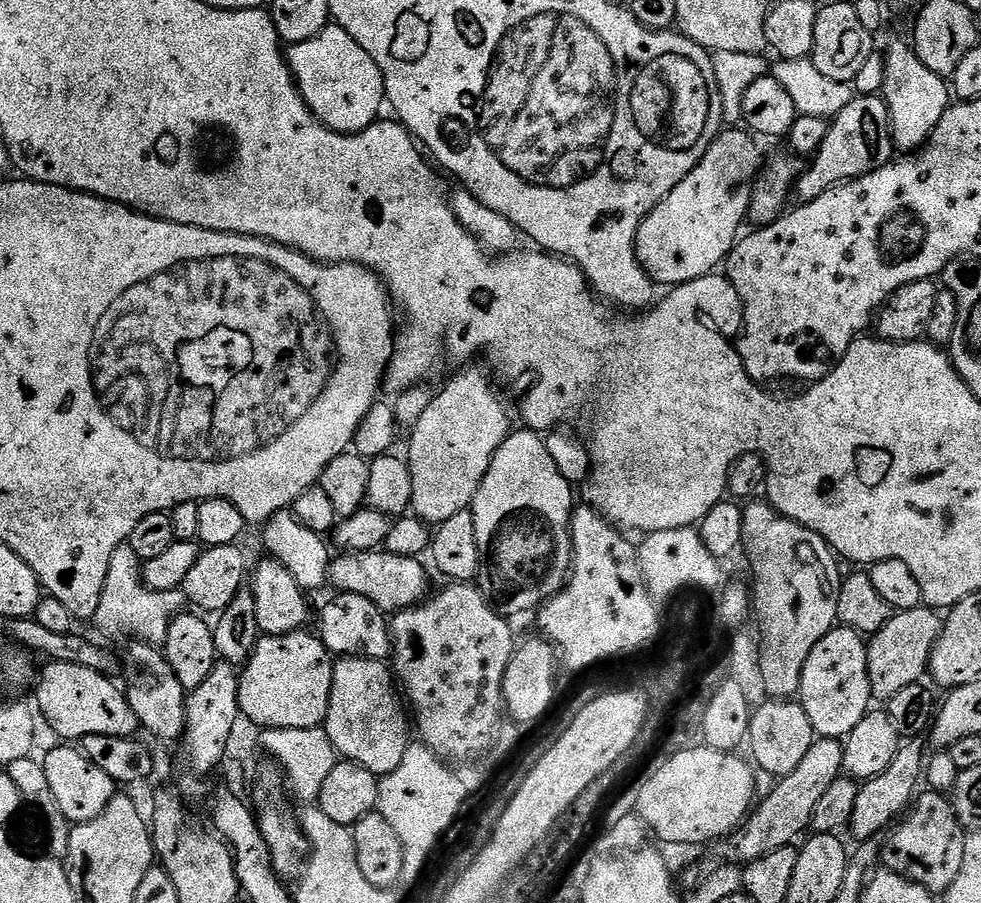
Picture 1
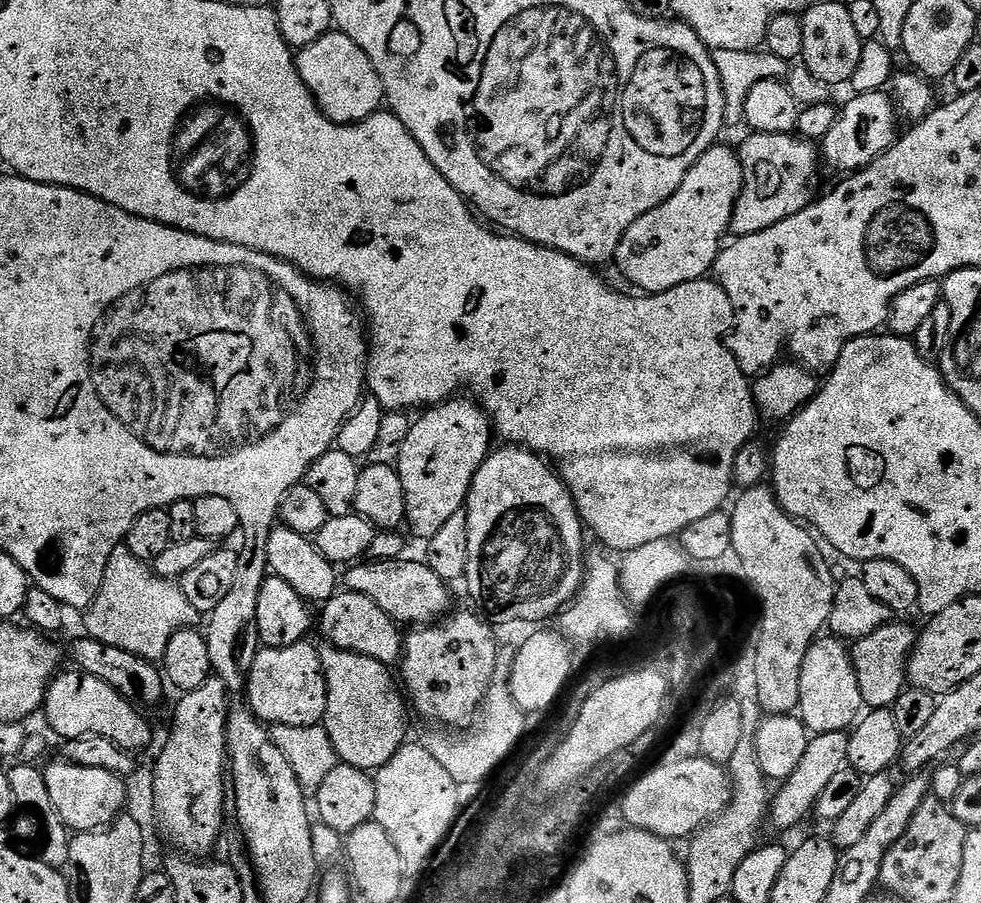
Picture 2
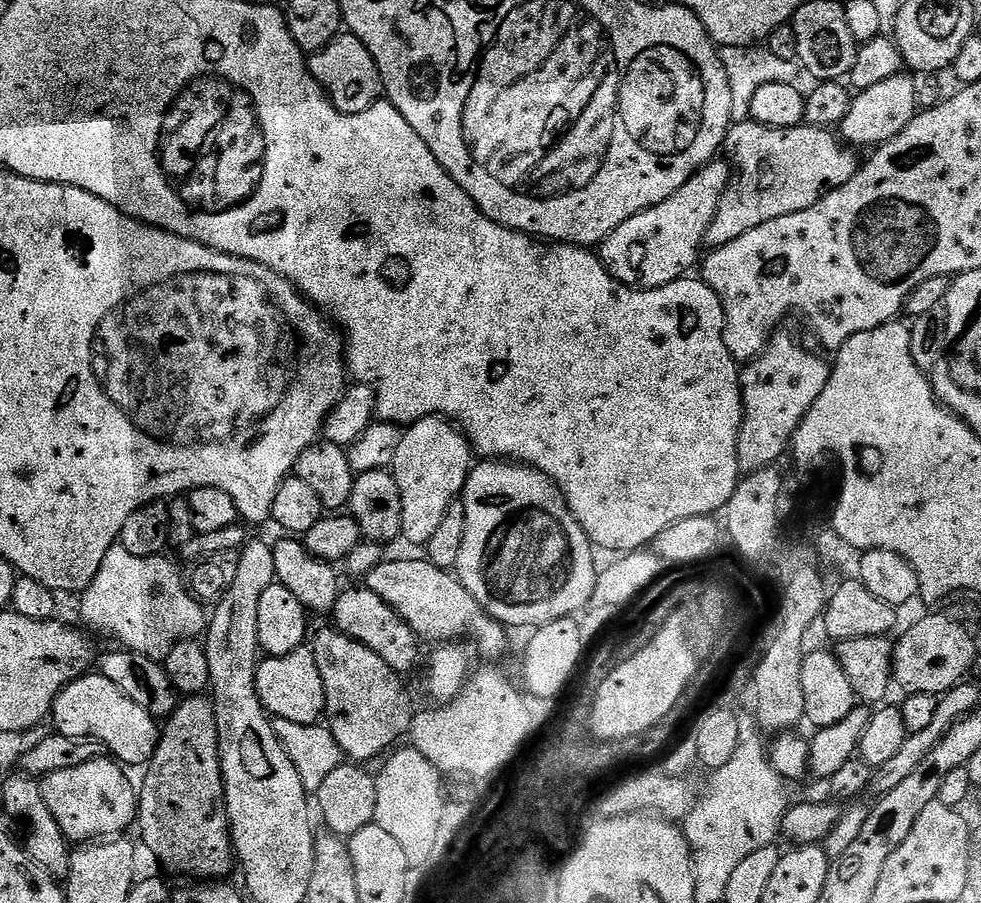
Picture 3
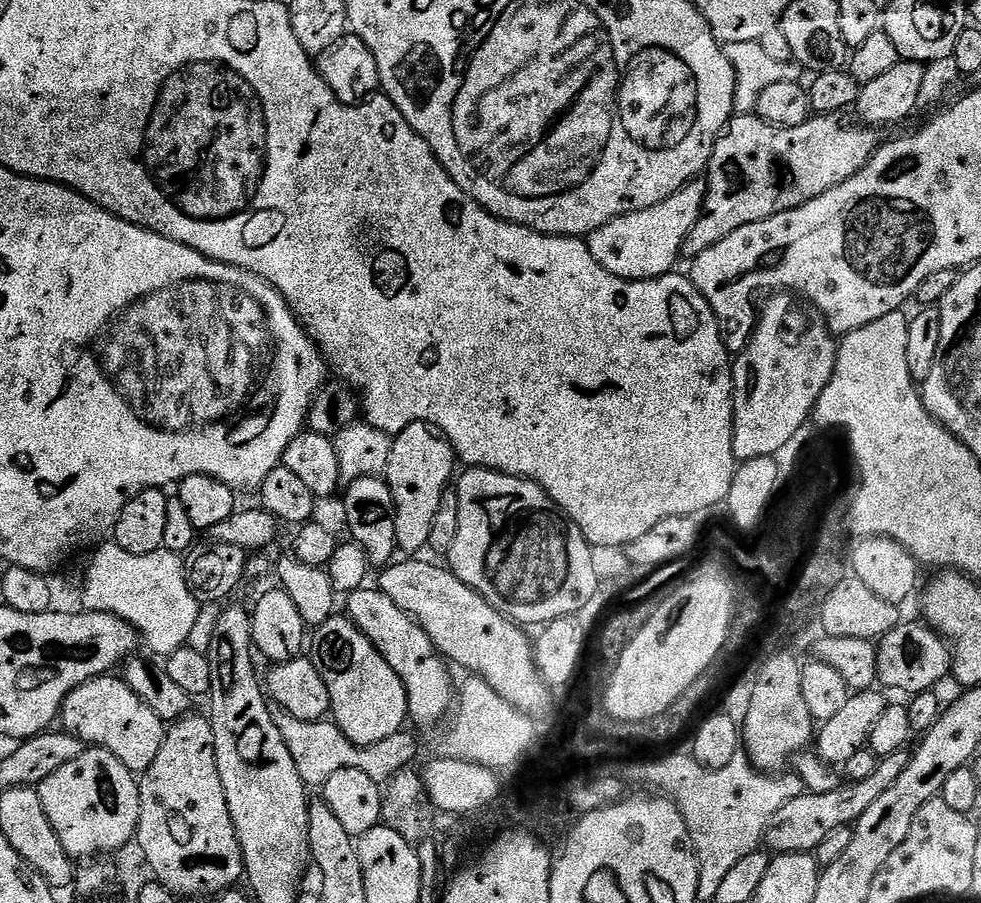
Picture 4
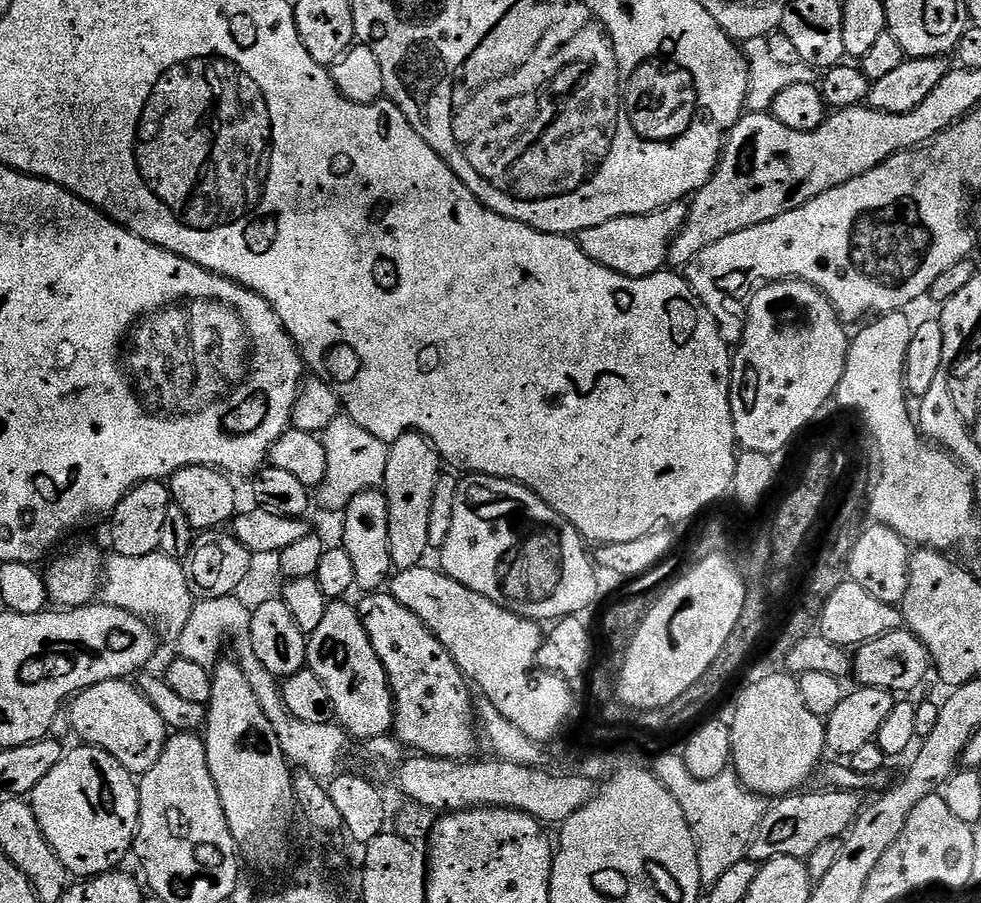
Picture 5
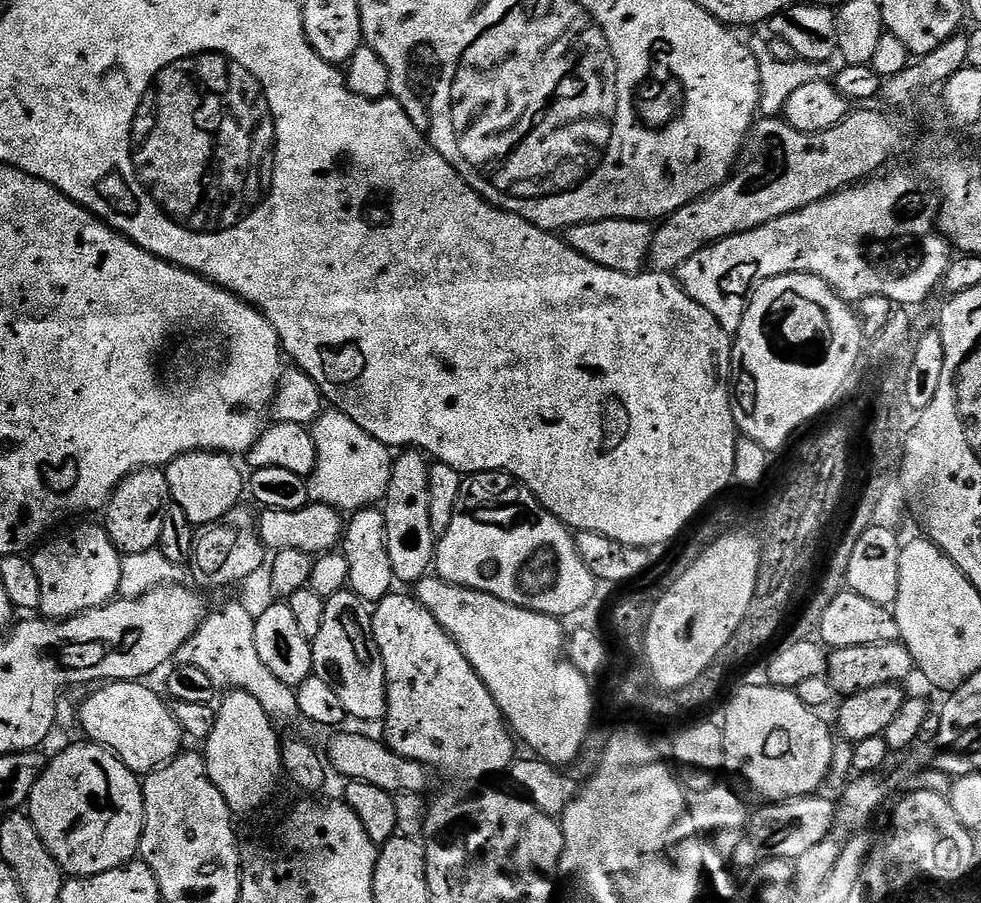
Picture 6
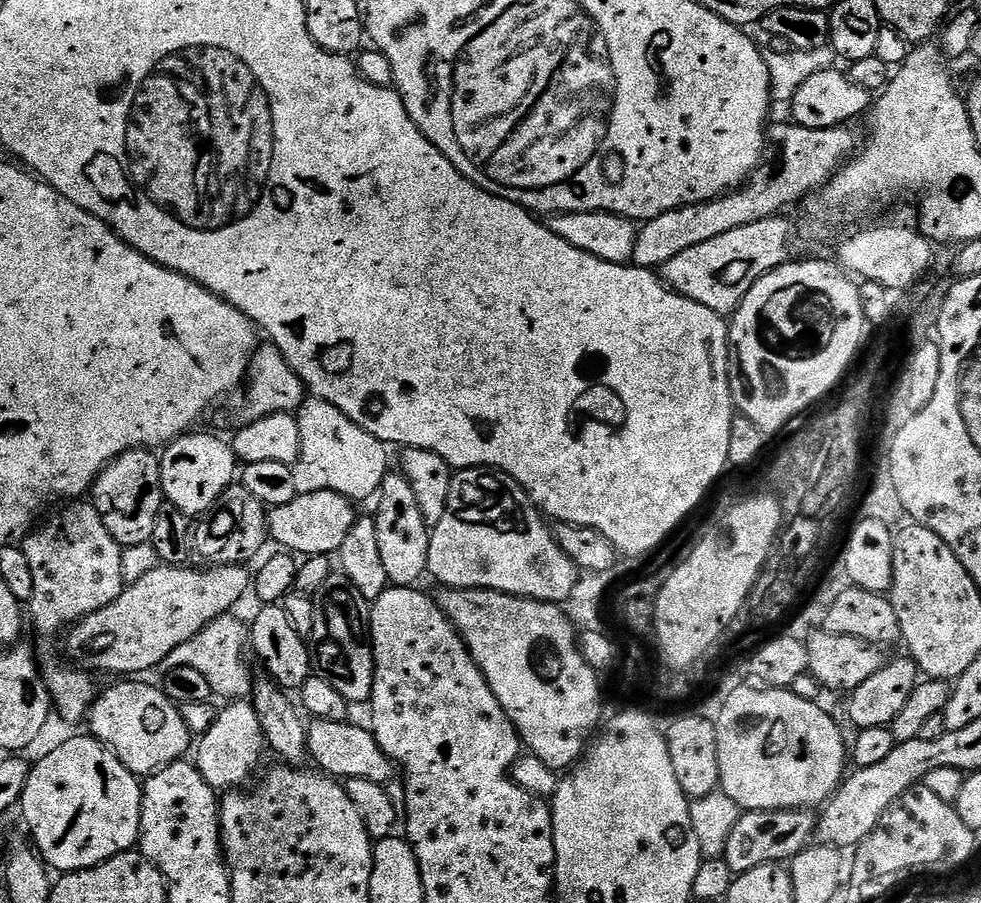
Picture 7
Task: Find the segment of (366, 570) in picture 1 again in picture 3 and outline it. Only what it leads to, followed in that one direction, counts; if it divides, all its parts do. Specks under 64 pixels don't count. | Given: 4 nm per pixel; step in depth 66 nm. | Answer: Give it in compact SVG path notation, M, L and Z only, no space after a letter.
M427 558L385 559L384 563L370 570L366 587L378 594L386 606L393 608L421 641L460 642L463 636L472 634L485 661L499 661L499 656L506 652L505 625L493 620L451 571L434 566Z

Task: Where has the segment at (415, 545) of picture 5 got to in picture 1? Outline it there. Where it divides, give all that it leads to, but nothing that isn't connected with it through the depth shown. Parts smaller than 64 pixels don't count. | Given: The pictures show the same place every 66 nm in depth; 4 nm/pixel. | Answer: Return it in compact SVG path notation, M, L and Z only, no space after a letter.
M472 366L461 367L464 369L441 392L437 391L433 395L430 406L426 406L422 418L418 418L410 430L409 436L412 437L408 440L406 459L412 479L411 511L429 526L438 526L446 522L446 518L454 518L454 514L471 509L472 500L478 494L478 486L482 486L482 478L486 478L486 470L490 470L490 462L498 446L502 446L514 428L503 398L496 396L492 389L493 377L480 368L468 367Z

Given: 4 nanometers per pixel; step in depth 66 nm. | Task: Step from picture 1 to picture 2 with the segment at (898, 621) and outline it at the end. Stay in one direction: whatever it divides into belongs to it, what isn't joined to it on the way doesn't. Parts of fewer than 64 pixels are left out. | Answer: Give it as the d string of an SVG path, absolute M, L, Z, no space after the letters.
M890 622L874 630L874 634L866 634L866 638L855 641L850 648L862 698L869 709L891 708L906 687L908 659L916 645L918 632L908 624L896 623Z

